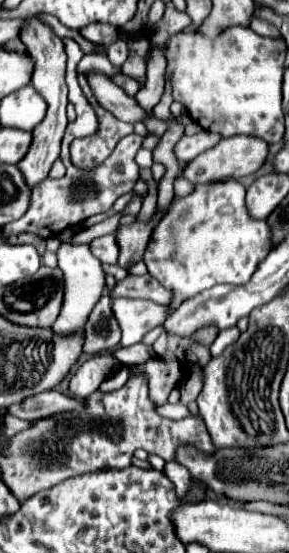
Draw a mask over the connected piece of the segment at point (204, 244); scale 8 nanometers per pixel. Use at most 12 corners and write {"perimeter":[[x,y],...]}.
{"perimeter":[[197,184],[143,262],[183,300],[245,284],[269,250],[245,188]]}

